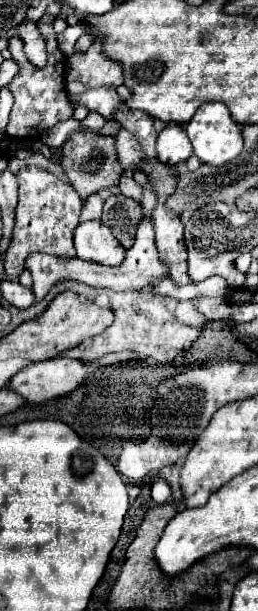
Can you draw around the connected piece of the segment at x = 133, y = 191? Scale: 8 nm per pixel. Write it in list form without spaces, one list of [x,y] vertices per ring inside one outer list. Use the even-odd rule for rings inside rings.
[[[127,169],[123,175],[121,175],[121,183],[119,183],[119,189],[123,195],[135,199],[137,203],[141,203],[141,195],[143,195],[143,189],[133,181],[133,169]]]

